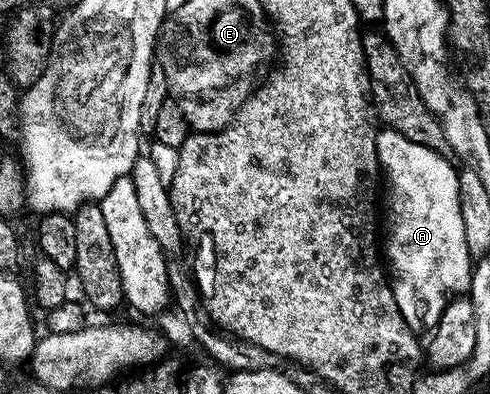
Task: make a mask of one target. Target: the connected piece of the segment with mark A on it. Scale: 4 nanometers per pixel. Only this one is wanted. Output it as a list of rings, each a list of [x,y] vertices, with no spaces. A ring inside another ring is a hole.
[[[385,128],[378,133],[377,136],[377,160],[380,166],[380,169],[383,171],[383,178],[385,181],[385,178],[387,181],[389,181],[389,239],[384,239],[383,246],[385,249],[385,246],[387,249],[389,249],[389,262],[388,265],[391,267],[393,265],[393,270],[395,273],[397,273],[397,279],[394,277],[392,279],[391,285],[393,287],[393,295],[395,296],[395,304],[399,304],[399,312],[403,316],[403,320],[406,322],[407,325],[409,325],[414,332],[422,332],[421,330],[425,330],[424,332],[432,331],[433,325],[439,320],[439,316],[443,316],[443,312],[447,308],[447,304],[451,301],[451,299],[454,296],[460,295],[462,292],[468,291],[469,289],[469,280],[471,277],[471,259],[469,257],[469,253],[467,252],[467,239],[463,237],[463,214],[459,212],[459,198],[458,198],[458,171],[456,169],[453,170],[453,166],[451,163],[449,163],[450,159],[446,157],[446,155],[438,154],[436,150],[432,150],[430,146],[424,146],[423,144],[419,144],[418,142],[412,142],[410,138],[407,136],[403,136],[400,134],[398,130],[394,130],[392,128]]]

